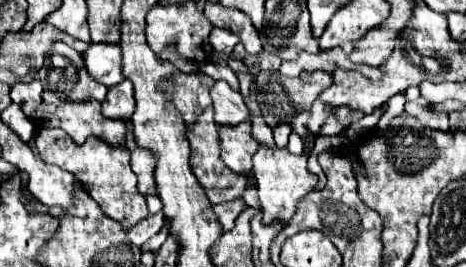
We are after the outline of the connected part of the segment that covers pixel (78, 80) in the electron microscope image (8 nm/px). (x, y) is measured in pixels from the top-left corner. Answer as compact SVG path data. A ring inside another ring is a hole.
M55 43L49 55L45 57L45 63L39 71L39 81L43 83L43 95L41 95L43 101L51 105L63 105L65 101L91 101L91 99L103 103L107 95L107 87L95 83L93 77L85 71L81 53L63 43Z

